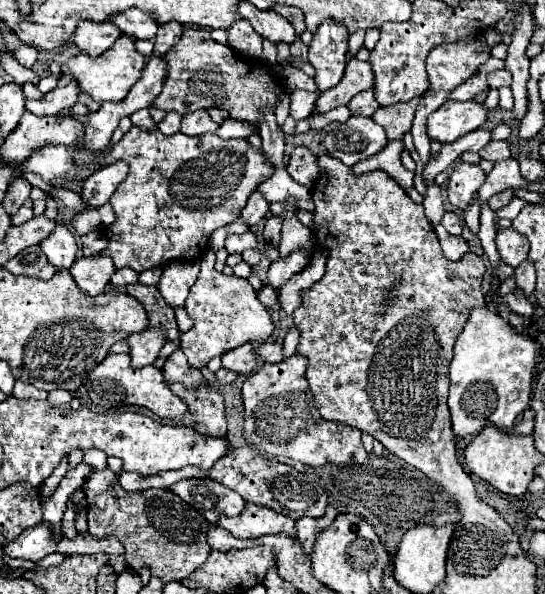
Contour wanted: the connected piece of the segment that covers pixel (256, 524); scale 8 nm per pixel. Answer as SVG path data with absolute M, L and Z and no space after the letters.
M246 503L244 511L236 517L226 517L222 515L218 519L218 527L224 527L226 531L230 531L236 537L242 539L256 539L260 535L268 535L268 533L290 533L294 535L294 519L276 513L268 507L262 505L254 505L254 503Z

